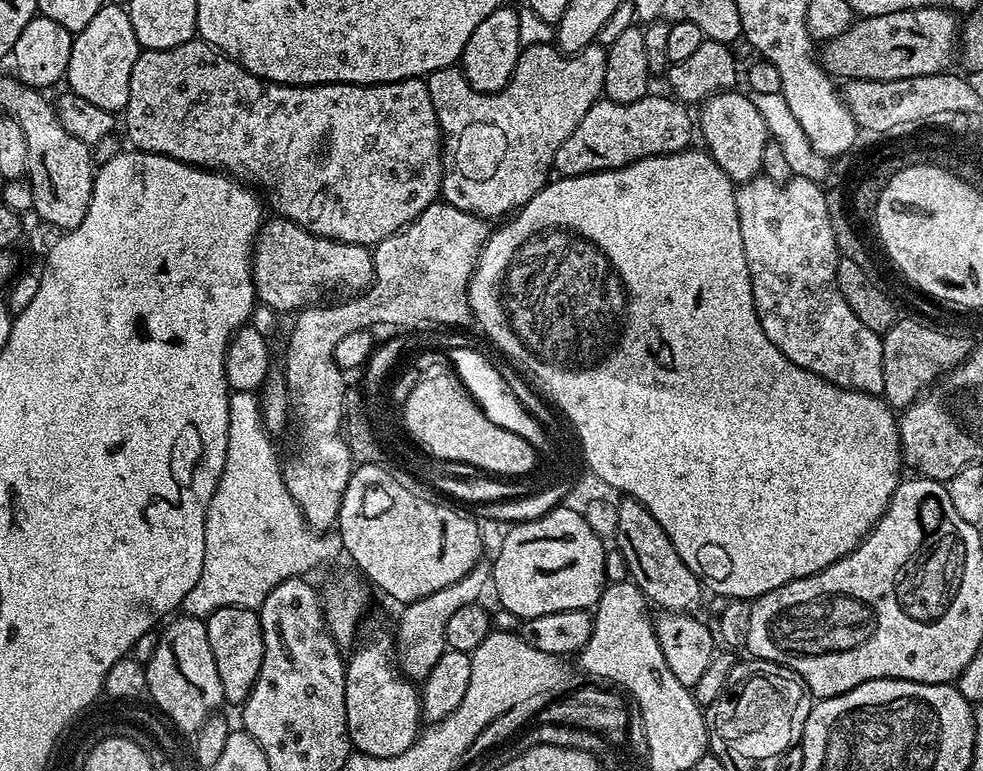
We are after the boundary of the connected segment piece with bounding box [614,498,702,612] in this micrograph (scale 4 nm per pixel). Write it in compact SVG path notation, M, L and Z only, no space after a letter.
M624 498L617 503L618 526L614 544L620 550L622 558L628 566L628 575L636 585L644 591L645 597L657 609L668 612L688 612L700 600L702 585L700 579L678 558L678 550L674 550L674 542L658 526L654 514L646 510L636 500Z

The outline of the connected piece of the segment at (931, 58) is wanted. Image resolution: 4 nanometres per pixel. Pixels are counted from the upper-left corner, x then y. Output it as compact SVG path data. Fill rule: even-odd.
M911 8L894 14L878 14L853 19L850 27L838 34L838 38L823 41L818 59L828 75L840 82L850 80L877 80L894 82L894 78L918 78L926 74L938 74L953 67L958 52L958 20L946 8Z

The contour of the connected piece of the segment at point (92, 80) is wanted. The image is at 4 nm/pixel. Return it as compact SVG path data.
M105 2L98 14L86 22L83 30L73 35L70 50L72 66L66 77L67 87L102 110L113 114L123 113L130 98L130 70L134 70L134 62L141 51L127 7L120 5L119 8L112 2Z

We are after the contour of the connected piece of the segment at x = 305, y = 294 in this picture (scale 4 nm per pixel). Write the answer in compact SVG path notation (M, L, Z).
M268 218L260 225L260 235L254 241L252 254L252 281L256 287L256 299L261 305L273 308L276 312L295 313L312 300L323 288L349 288L349 293L356 294L367 289L373 281L373 253L362 244L347 244L330 238L316 236L293 220Z

